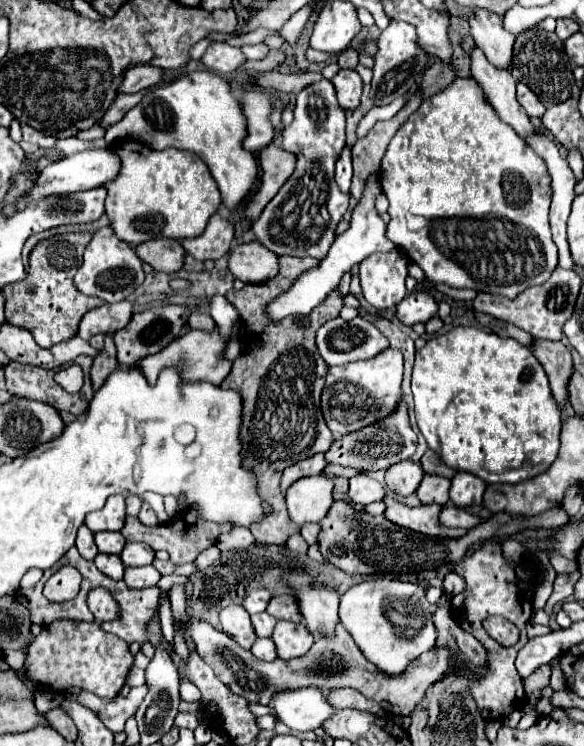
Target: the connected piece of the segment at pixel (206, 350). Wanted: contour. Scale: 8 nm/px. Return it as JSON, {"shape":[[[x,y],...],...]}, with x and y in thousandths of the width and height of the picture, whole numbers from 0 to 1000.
{"shape":[[[372,437],[361,445],[358,442],[320,442],[317,450],[300,453],[276,472],[269,472],[269,475],[262,475],[255,480],[238,483],[235,491],[245,493],[245,501],[248,501],[248,507],[259,515],[265,512],[265,507],[272,504],[272,499],[276,499],[279,491],[303,491],[303,493],[310,493],[310,501],[313,501],[313,507],[320,512],[351,509],[351,512],[361,512],[361,515],[375,515],[396,499],[396,483],[385,480],[389,458],[392,458],[392,453],[382,453]]]}

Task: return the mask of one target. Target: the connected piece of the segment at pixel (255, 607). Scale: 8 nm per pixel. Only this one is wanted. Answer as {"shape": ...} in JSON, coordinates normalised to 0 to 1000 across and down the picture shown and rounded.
{"shape":[[[433,791],[420,799],[416,804],[416,815],[426,820],[426,823],[440,823],[440,820],[450,820],[454,818],[454,810],[461,807],[461,799],[464,794],[457,791]]]}

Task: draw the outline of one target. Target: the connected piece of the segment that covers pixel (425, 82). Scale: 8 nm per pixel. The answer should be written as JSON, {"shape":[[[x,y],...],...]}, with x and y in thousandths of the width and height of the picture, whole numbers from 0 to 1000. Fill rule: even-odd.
{"shape":[[[748,80],[741,88],[735,88],[724,97],[724,107],[717,110],[717,115],[724,115],[724,131],[735,131],[748,123],[755,123],[759,118],[765,118],[783,102],[779,102],[779,86],[762,86],[755,80]]]}

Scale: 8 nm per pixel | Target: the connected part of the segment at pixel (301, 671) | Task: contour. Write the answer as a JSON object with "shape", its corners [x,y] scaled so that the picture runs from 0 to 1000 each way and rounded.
{"shape":[[[296,826],[296,839],[310,839],[317,853],[327,855],[334,863],[337,877],[365,895],[368,906],[385,914],[399,928],[416,933],[423,941],[443,941],[443,944],[461,944],[467,928],[474,922],[526,922],[539,920],[546,925],[563,925],[563,922],[608,922],[615,925],[625,936],[646,938],[663,954],[676,960],[700,960],[711,946],[724,938],[731,922],[741,917],[762,912],[769,903],[776,903],[776,877],[769,869],[741,866],[735,874],[721,877],[714,885],[700,890],[700,898],[666,906],[656,898],[649,898],[639,887],[632,887],[622,874],[611,869],[604,861],[601,850],[577,836],[577,858],[539,858],[533,871],[505,885],[467,885],[467,887],[447,887],[440,885],[426,871],[416,871],[406,861],[399,861],[389,850],[378,845],[365,842],[358,834],[317,826],[317,831],[307,831]]]}

